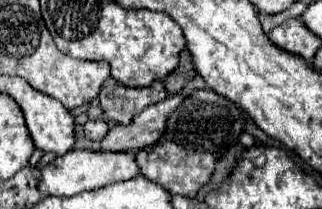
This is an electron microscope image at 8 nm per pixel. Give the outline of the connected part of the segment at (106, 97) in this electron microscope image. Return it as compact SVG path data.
M110 77L106 79L106 83L100 89L100 107L104 111L104 115L108 119L112 119L114 123L122 123L122 125L130 125L132 119L146 109L148 105L154 105L158 101L164 101L166 89L162 85L162 81L154 81L148 87L122 87L122 93L118 93L120 85Z

